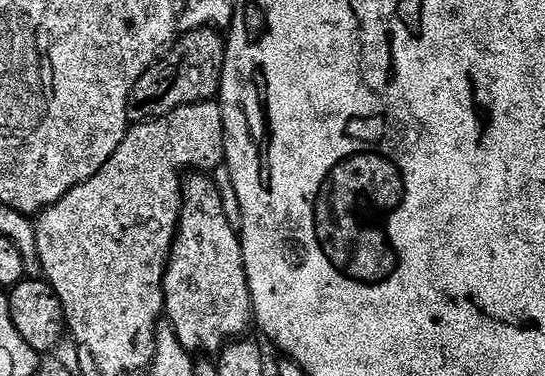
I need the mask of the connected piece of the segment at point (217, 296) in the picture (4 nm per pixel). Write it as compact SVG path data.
M205 171L190 172L181 183L181 214L179 215L179 223L177 224L177 237L173 240L173 250L169 256L169 266L165 268L164 316L167 318L167 324L175 331L179 343L183 343L183 347L191 355L216 354L218 351L224 349L229 342L244 338L248 334L245 332L248 331L249 325L251 329L255 321L253 300L251 299L249 280L247 279L247 271L245 270L245 260L243 259L243 251L241 250L241 239L238 230L227 220L227 211L223 211L223 195L219 191L219 187L214 183L212 176Z

